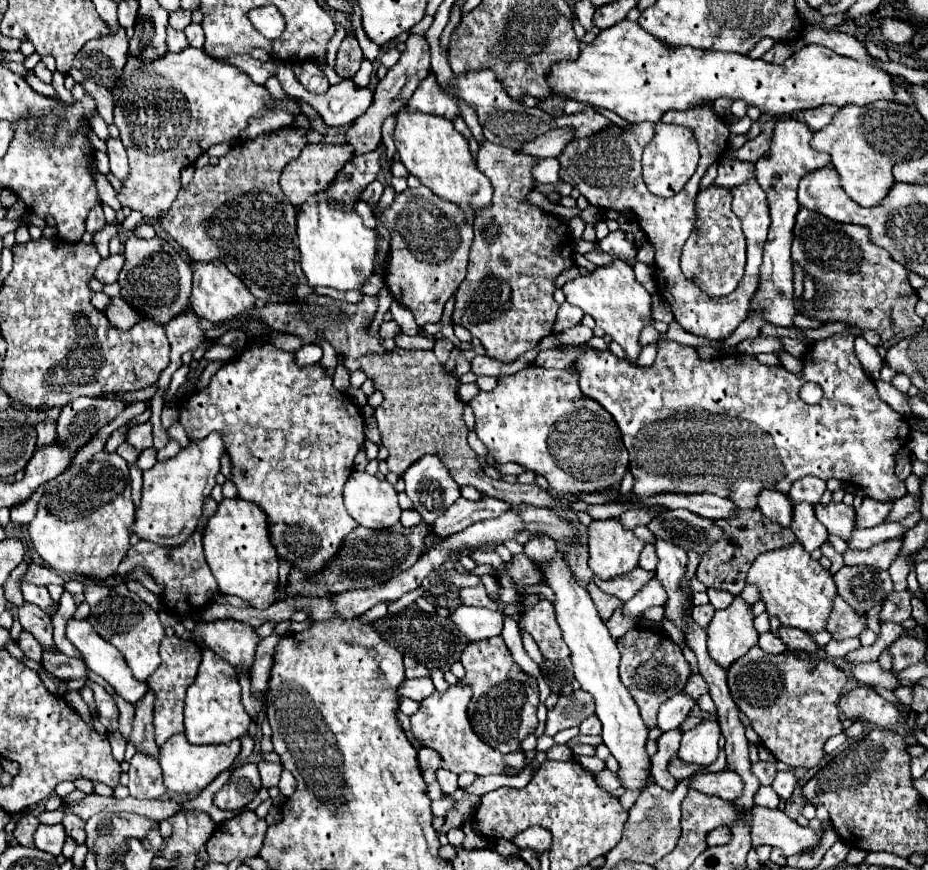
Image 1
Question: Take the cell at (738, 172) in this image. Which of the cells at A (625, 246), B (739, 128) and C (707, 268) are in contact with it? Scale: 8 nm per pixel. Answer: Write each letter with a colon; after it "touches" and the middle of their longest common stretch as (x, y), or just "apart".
A: apart
B: apart
C: touches (721, 186)

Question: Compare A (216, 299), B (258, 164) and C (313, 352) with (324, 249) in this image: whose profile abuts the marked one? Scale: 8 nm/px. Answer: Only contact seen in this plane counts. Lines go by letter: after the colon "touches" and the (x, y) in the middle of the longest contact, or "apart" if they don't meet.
A: apart
B: touches (299, 251)
C: apart

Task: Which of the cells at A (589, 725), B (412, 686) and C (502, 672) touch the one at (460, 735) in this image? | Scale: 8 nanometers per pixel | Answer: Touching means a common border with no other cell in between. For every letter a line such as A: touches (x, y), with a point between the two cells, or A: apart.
A: apart
B: touches (428, 696)
C: touches (475, 731)

